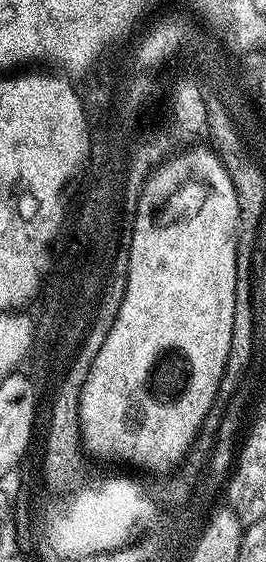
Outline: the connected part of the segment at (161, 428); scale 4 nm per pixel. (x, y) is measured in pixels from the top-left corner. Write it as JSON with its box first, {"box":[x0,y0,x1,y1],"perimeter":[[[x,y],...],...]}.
{"box":[78,146,241,472],"perimeter":[[[205,146],[202,152],[192,152],[185,148],[178,156],[170,155],[161,160],[146,176],[138,198],[137,208],[131,213],[131,229],[127,236],[129,269],[126,274],[126,292],[119,306],[119,312],[106,341],[100,347],[97,360],[91,362],[89,374],[82,388],[78,418],[81,425],[81,440],[84,447],[106,456],[109,460],[122,460],[137,470],[161,472],[180,465],[186,459],[185,451],[194,447],[197,432],[203,422],[204,415],[215,399],[220,379],[223,378],[227,363],[227,352],[231,343],[232,315],[235,314],[236,290],[239,287],[237,275],[237,230],[241,226],[239,218],[239,202],[235,194],[235,186],[217,157],[212,147]]]}

